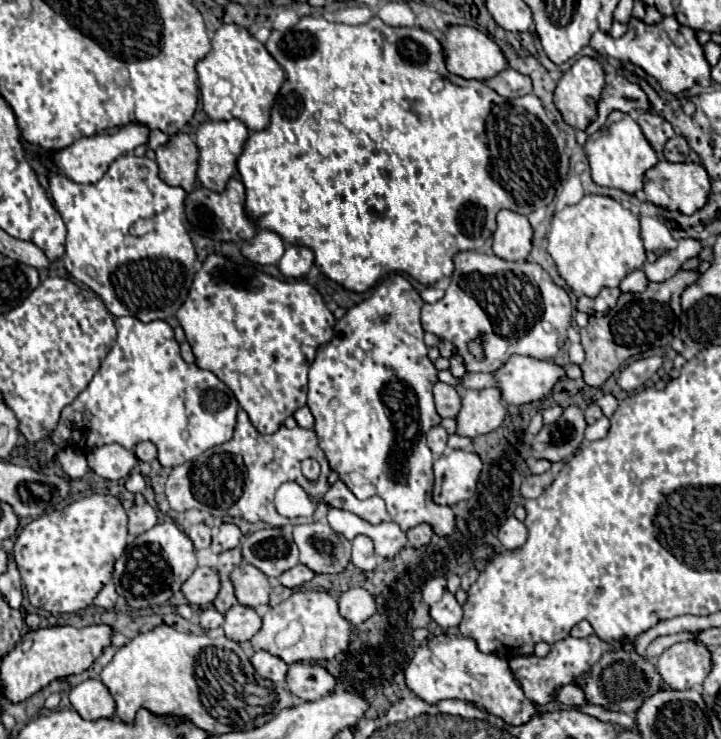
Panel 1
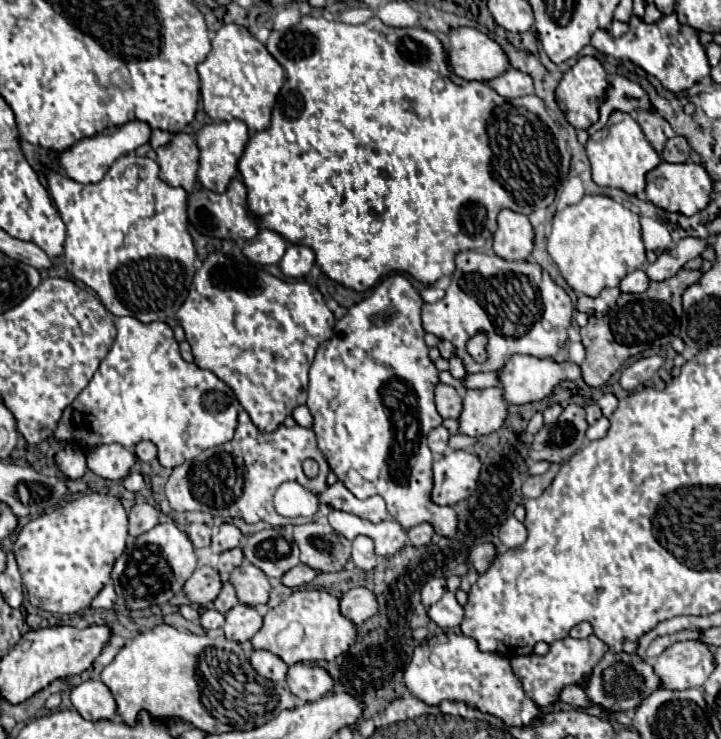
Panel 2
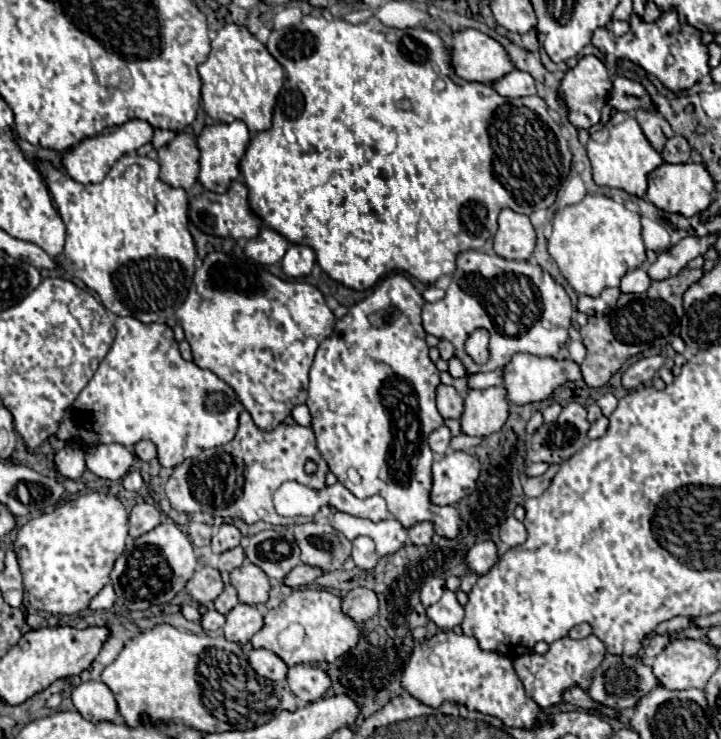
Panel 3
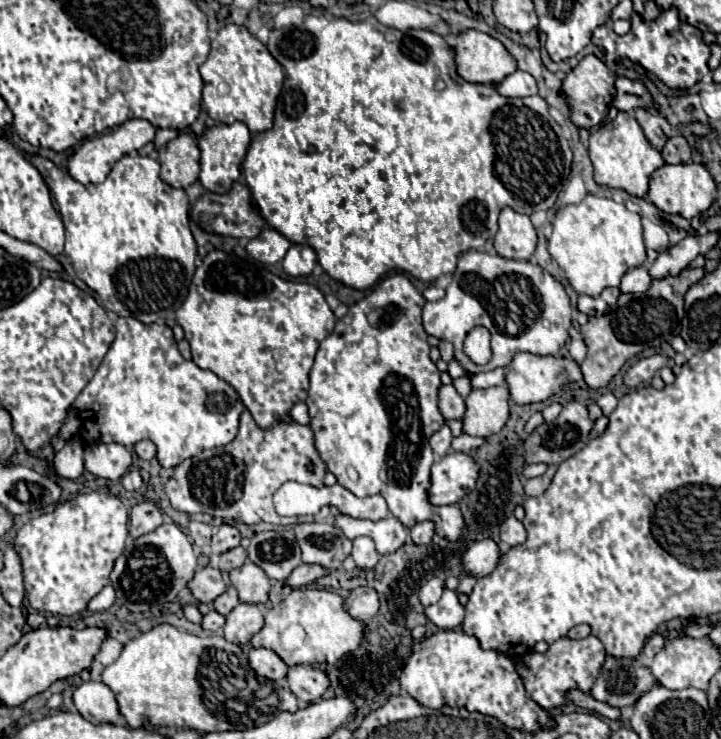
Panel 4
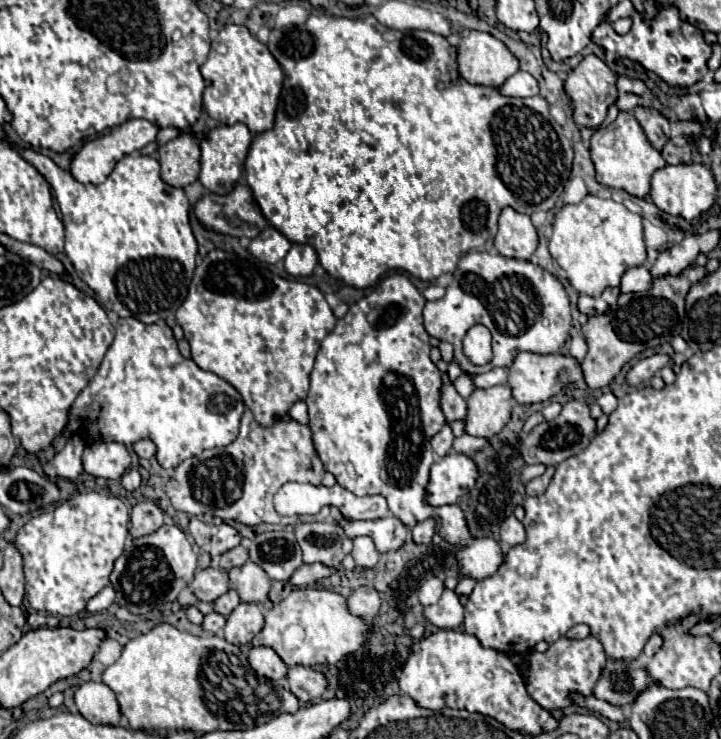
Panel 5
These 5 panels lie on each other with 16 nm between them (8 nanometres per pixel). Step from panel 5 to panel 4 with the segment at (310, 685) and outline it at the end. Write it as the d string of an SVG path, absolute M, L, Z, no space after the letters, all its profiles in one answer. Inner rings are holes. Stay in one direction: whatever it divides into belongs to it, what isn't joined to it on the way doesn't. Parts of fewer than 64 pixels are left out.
M298 664L288 670L288 684L300 702L314 702L328 690L330 680L320 668Z

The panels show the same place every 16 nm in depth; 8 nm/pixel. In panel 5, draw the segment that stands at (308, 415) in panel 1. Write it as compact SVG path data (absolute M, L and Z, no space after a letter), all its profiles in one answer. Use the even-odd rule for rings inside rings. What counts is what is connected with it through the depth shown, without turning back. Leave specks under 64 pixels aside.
M296 402L292 408L290 408L290 418L300 422L300 424L308 424L308 406L304 402Z

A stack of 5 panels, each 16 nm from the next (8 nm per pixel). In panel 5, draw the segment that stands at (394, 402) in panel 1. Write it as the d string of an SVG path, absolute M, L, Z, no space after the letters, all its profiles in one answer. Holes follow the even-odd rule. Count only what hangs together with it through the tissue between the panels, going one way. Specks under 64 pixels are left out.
M390 274L376 284L368 296L348 308L348 314L336 322L336 328L322 340L316 364L310 376L308 390L308 412L310 430L314 434L314 448L324 462L326 470L332 472L340 486L354 492L356 496L380 494L386 498L390 512L404 524L414 526L416 522L432 518L436 532L458 546L458 566L464 576L482 580L492 576L502 564L502 550L496 540L484 538L474 540L468 534L464 512L454 506L432 508L426 502L426 488L434 452L430 438L446 424L440 410L440 370L430 360L428 332L422 322L422 308L426 298L414 288L404 274Z

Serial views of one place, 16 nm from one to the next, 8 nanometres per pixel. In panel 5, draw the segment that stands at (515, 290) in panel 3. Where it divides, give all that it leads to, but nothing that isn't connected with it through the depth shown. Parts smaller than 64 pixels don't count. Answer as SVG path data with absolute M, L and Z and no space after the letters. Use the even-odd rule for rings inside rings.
M470 250L460 258L454 280L446 288L446 296L424 306L424 328L430 336L450 342L454 346L454 360L466 374L474 376L498 366L508 368L518 352L556 354L568 340L568 330L572 326L570 312L564 286L538 264ZM474 324L484 324L492 332L494 356L488 366L472 366L462 352L464 334Z

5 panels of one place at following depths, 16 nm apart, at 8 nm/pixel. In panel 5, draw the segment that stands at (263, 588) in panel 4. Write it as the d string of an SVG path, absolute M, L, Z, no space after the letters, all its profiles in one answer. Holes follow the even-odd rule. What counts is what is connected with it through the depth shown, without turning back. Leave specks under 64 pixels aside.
M248 560L244 566L232 568L228 576L230 576L230 586L236 588L242 602L266 602L268 600L270 578L258 564Z

